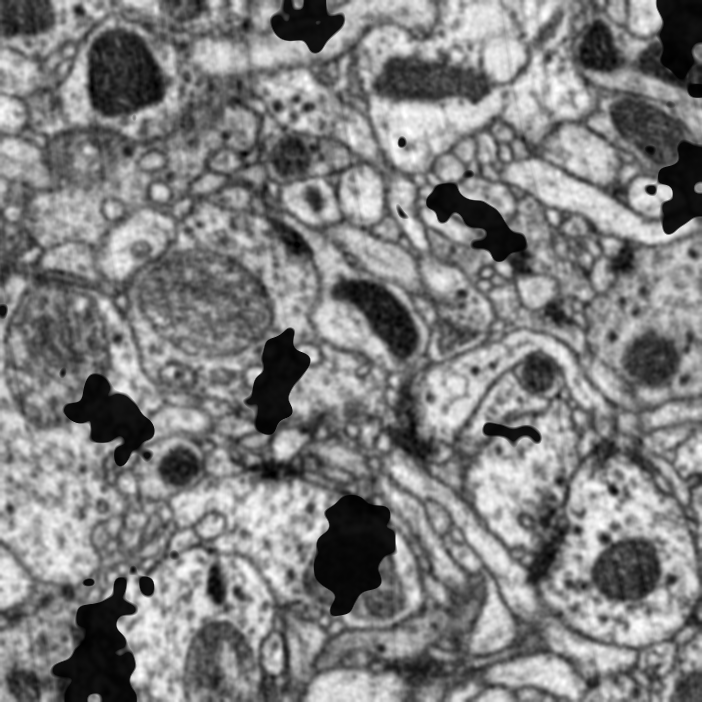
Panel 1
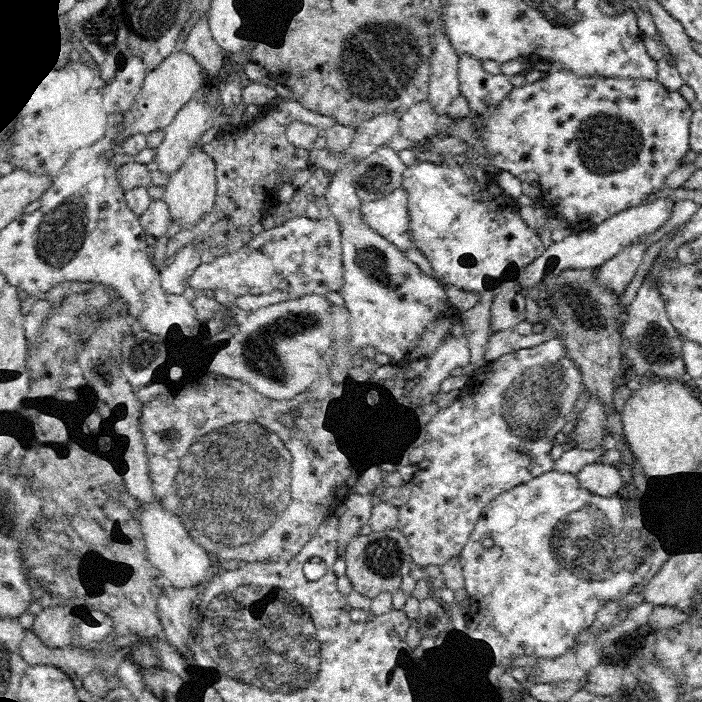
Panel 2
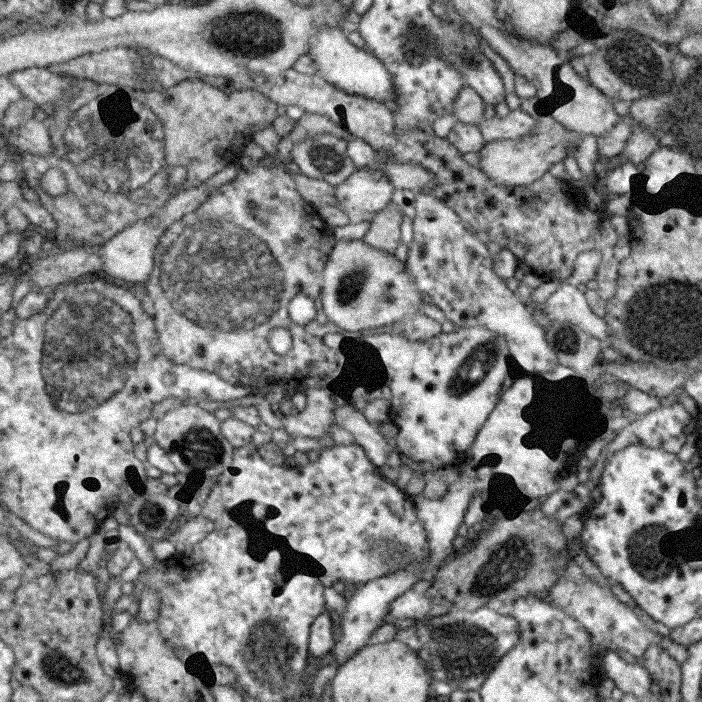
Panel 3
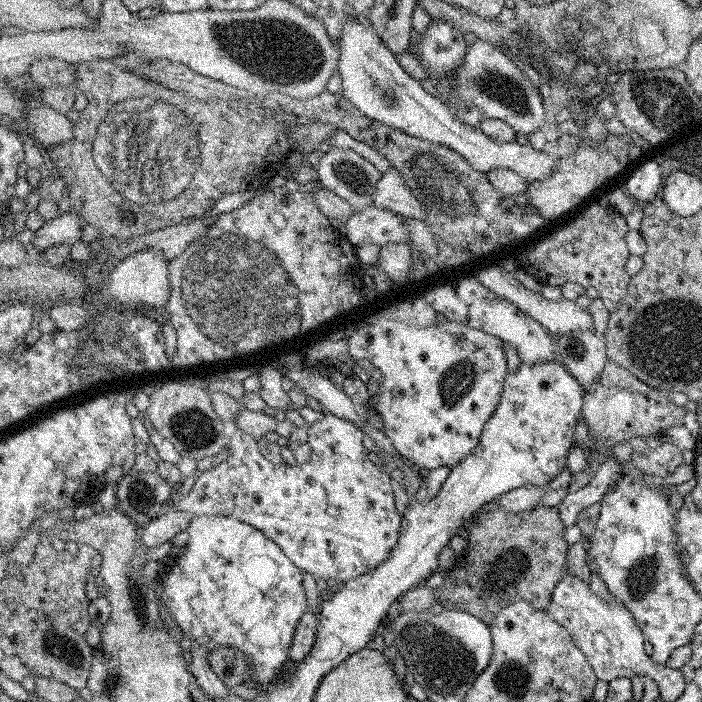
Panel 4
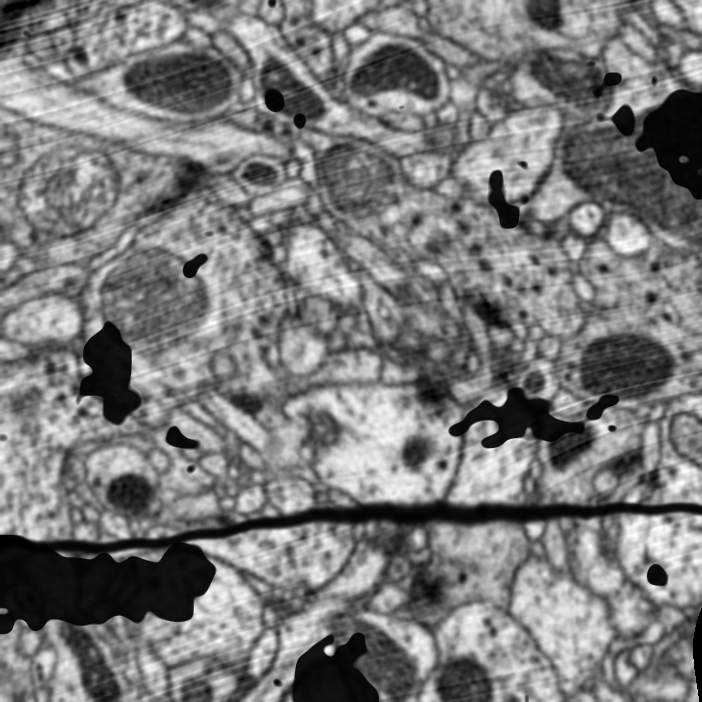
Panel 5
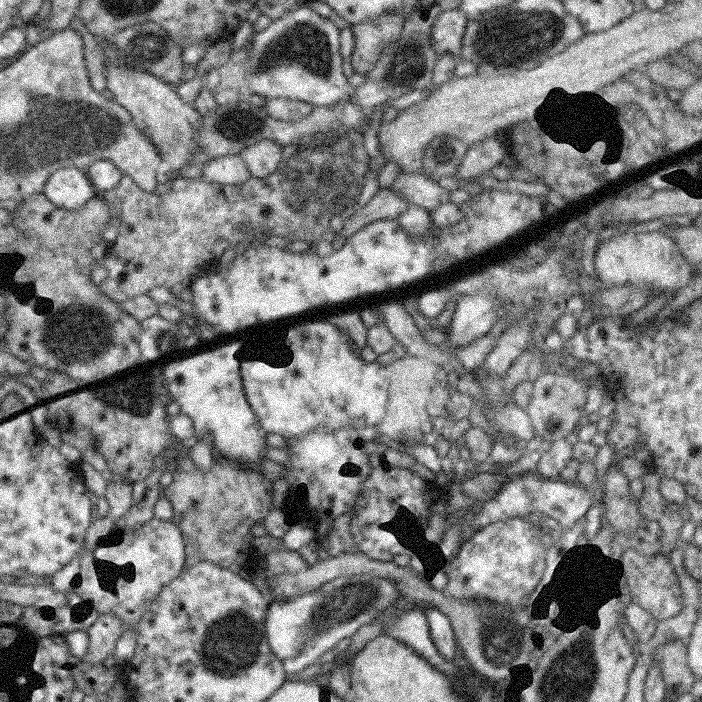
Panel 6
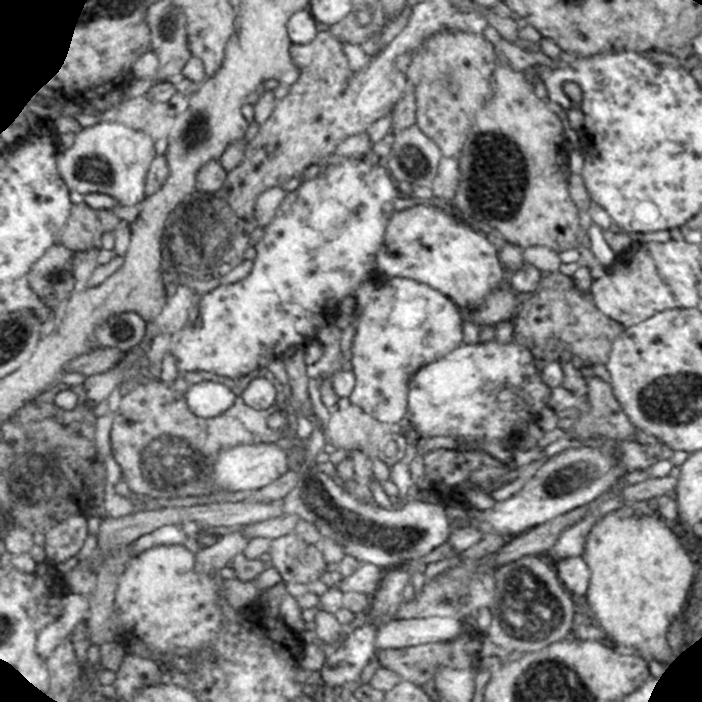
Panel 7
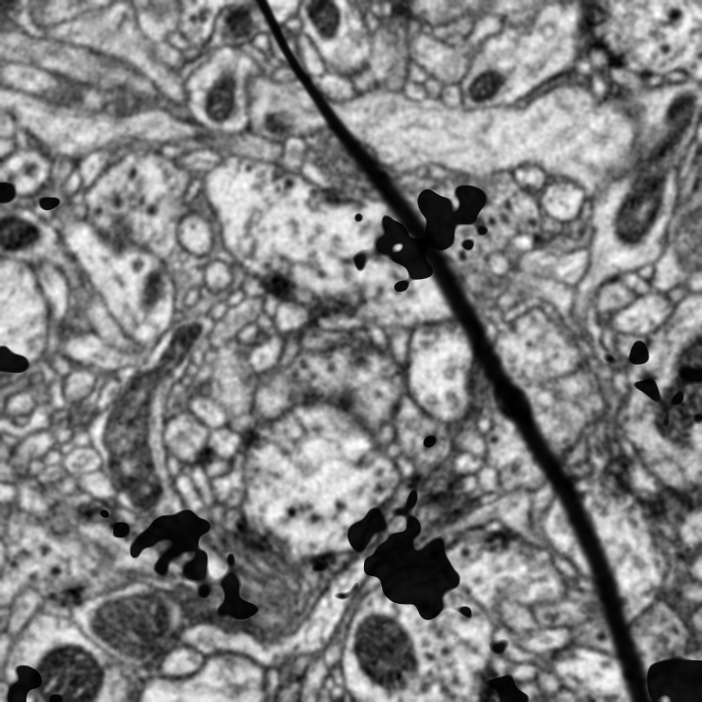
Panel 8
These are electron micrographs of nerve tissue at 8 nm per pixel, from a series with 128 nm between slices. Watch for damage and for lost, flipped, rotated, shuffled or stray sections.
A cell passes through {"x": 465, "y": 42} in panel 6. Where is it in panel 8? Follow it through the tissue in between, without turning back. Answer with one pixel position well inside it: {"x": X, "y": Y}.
{"x": 160, "y": 15}

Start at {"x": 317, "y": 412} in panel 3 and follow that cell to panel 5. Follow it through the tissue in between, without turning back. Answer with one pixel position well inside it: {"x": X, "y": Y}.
{"x": 204, "y": 438}

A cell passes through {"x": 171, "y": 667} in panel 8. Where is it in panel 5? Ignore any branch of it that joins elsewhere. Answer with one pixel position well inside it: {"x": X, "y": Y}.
{"x": 264, "y": 653}

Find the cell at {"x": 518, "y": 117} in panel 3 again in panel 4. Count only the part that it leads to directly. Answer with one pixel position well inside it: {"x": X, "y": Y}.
{"x": 373, "y": 79}

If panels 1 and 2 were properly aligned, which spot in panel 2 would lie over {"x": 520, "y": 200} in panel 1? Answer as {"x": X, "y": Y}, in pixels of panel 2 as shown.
{"x": 202, "y": 156}

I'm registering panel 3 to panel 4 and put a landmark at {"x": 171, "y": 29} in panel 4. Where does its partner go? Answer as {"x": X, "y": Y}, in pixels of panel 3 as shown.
{"x": 132, "y": 23}

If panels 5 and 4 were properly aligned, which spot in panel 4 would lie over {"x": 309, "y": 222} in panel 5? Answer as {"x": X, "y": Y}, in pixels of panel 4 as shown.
{"x": 396, "y": 234}

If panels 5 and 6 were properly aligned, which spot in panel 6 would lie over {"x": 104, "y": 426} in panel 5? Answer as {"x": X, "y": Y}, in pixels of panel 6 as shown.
{"x": 566, "y": 357}

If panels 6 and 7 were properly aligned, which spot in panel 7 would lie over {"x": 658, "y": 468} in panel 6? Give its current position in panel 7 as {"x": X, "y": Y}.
{"x": 313, "y": 678}

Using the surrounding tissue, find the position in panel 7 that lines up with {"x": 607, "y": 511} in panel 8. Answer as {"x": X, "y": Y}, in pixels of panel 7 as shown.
{"x": 628, "y": 116}

